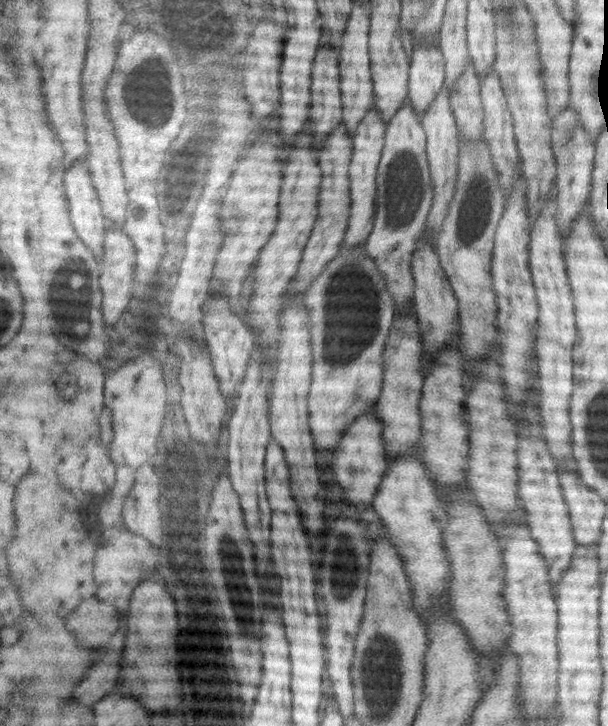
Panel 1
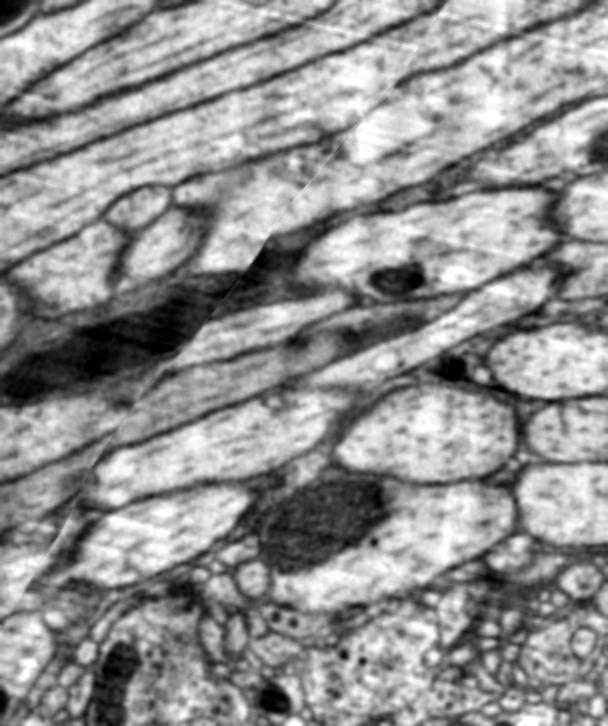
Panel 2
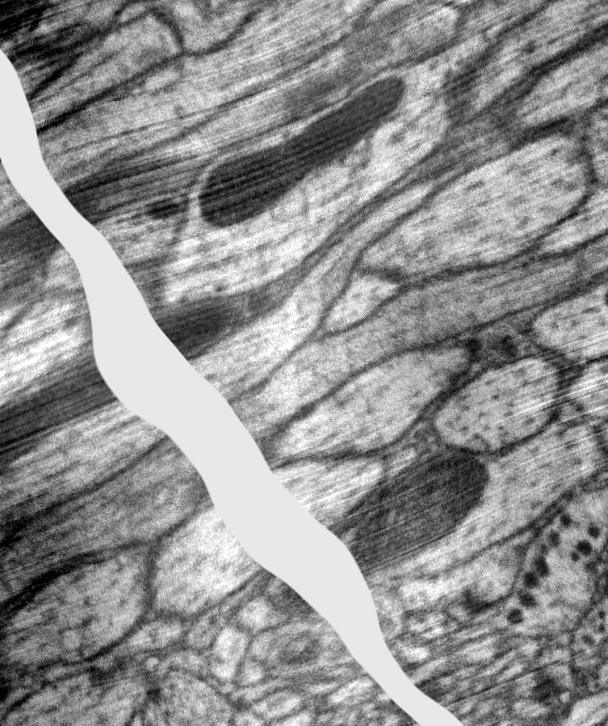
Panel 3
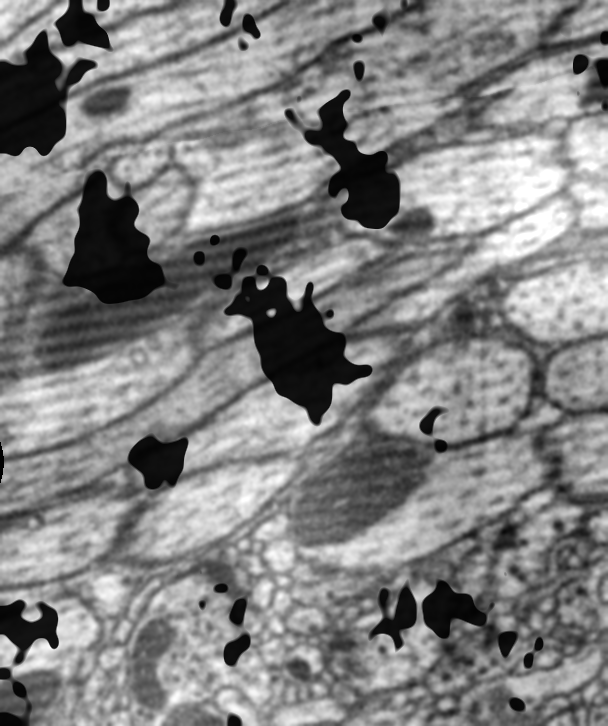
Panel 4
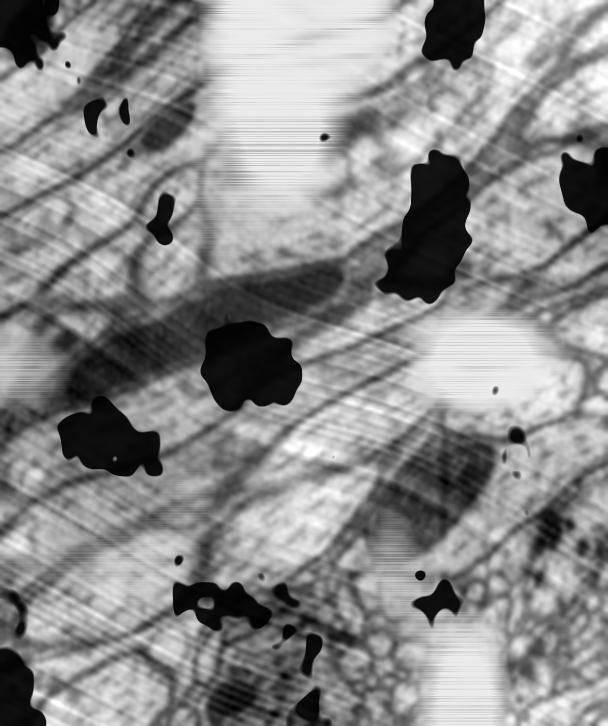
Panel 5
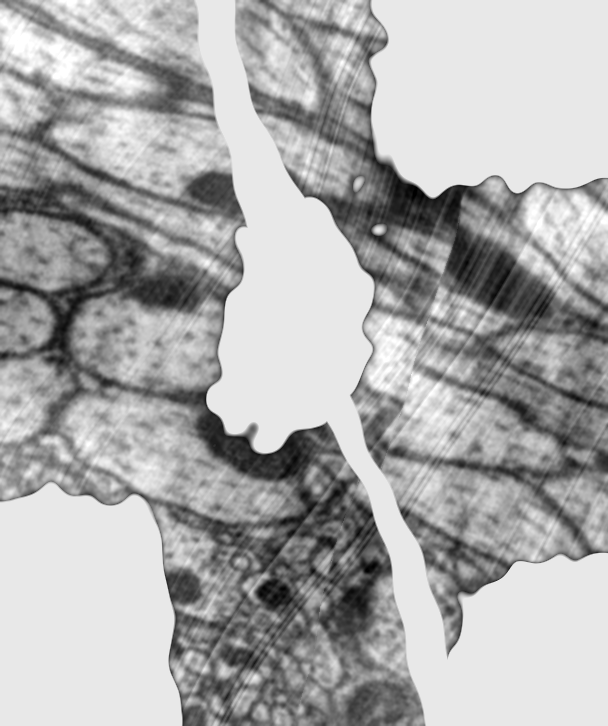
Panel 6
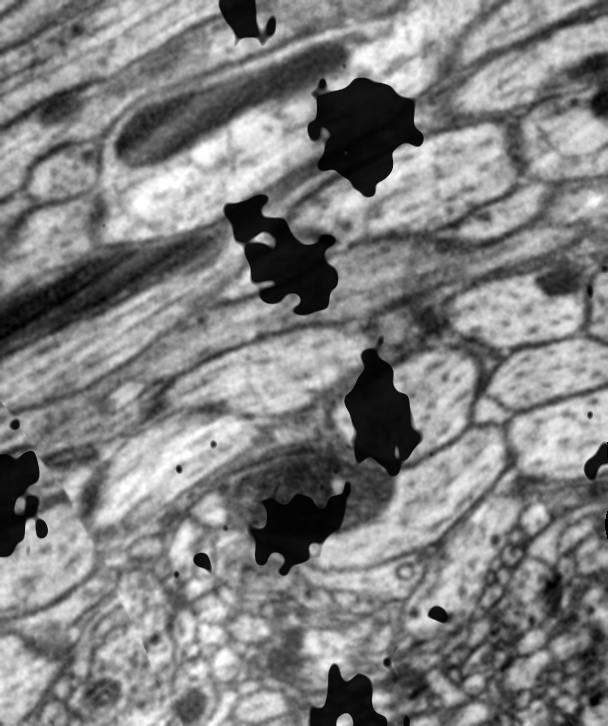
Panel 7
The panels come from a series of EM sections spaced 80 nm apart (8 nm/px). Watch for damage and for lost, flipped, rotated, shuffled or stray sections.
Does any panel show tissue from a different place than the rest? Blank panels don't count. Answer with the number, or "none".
1

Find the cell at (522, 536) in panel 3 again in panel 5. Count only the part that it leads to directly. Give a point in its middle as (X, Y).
(515, 557)

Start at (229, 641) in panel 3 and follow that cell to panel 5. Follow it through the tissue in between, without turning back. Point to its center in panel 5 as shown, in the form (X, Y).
(356, 620)

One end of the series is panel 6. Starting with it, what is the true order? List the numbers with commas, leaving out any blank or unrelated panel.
6, 2, 4, 5, 7, 3

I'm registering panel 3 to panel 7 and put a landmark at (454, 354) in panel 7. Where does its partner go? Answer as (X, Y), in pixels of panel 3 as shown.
(531, 366)

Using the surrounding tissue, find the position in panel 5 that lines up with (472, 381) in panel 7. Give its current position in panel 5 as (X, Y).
(583, 377)

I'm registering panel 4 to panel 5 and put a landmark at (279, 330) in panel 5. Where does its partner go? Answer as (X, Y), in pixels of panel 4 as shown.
(236, 283)

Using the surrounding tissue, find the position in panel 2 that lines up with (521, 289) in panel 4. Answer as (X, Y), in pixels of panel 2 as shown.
(512, 345)

